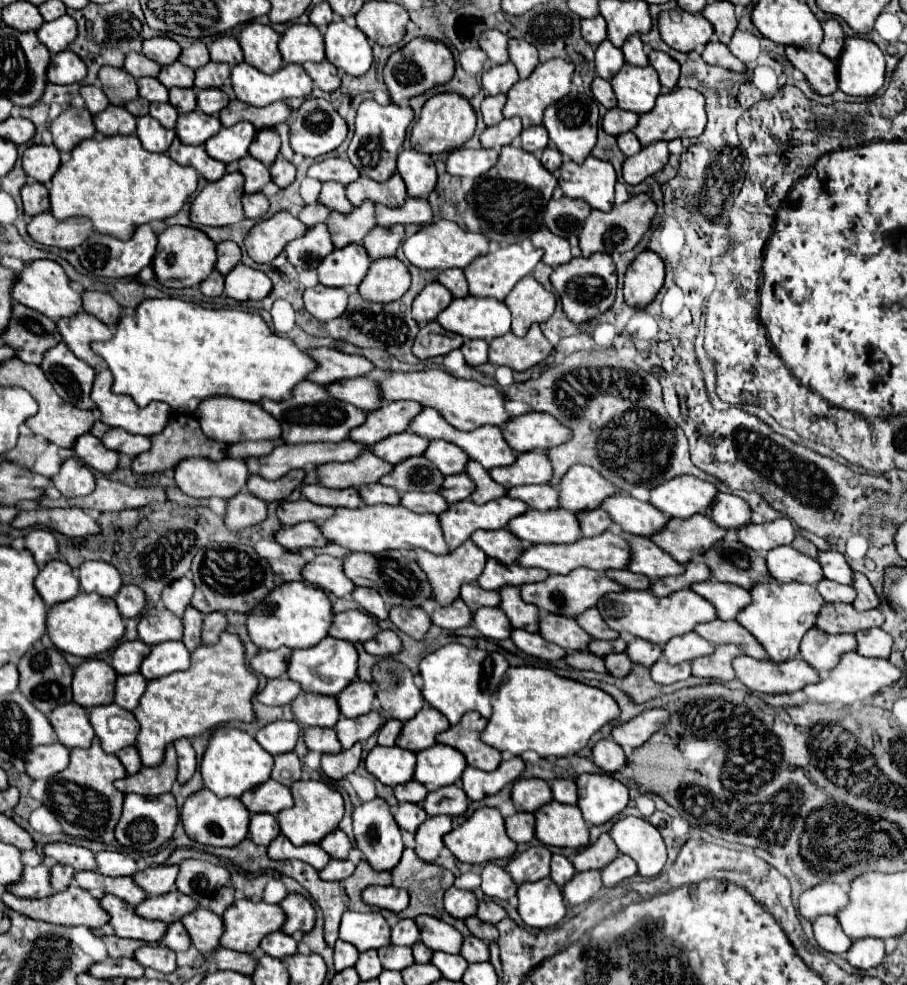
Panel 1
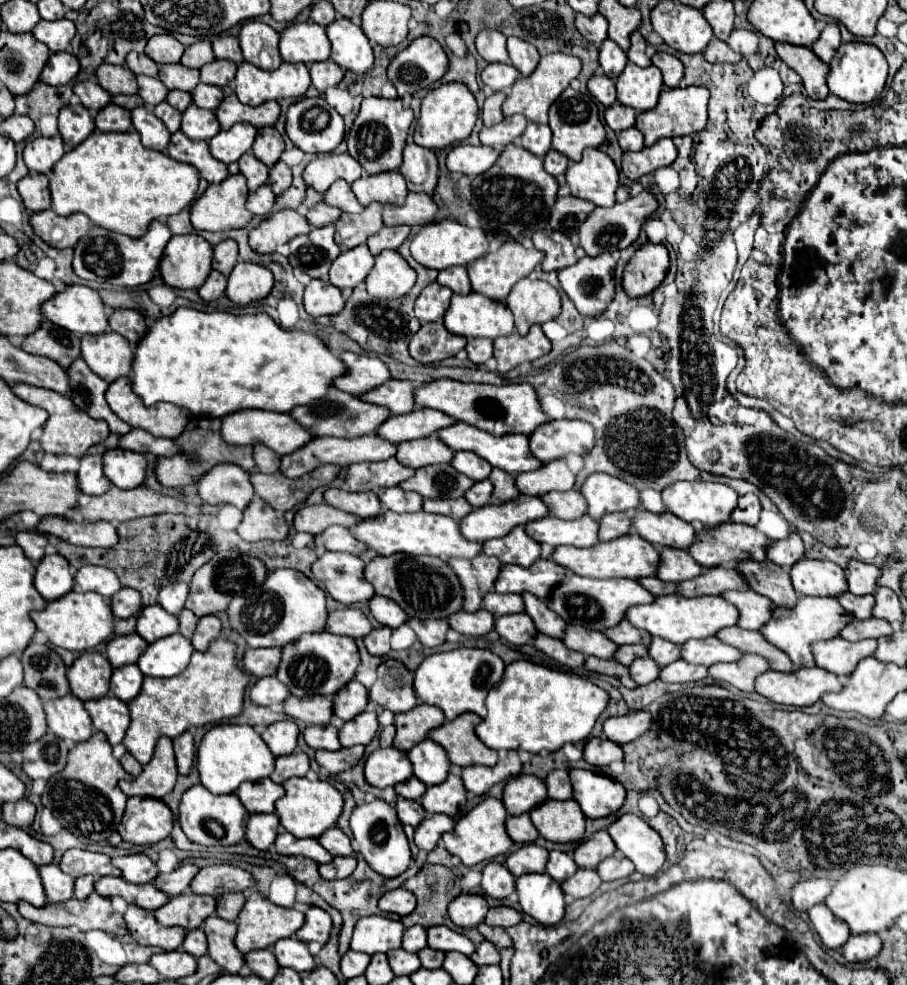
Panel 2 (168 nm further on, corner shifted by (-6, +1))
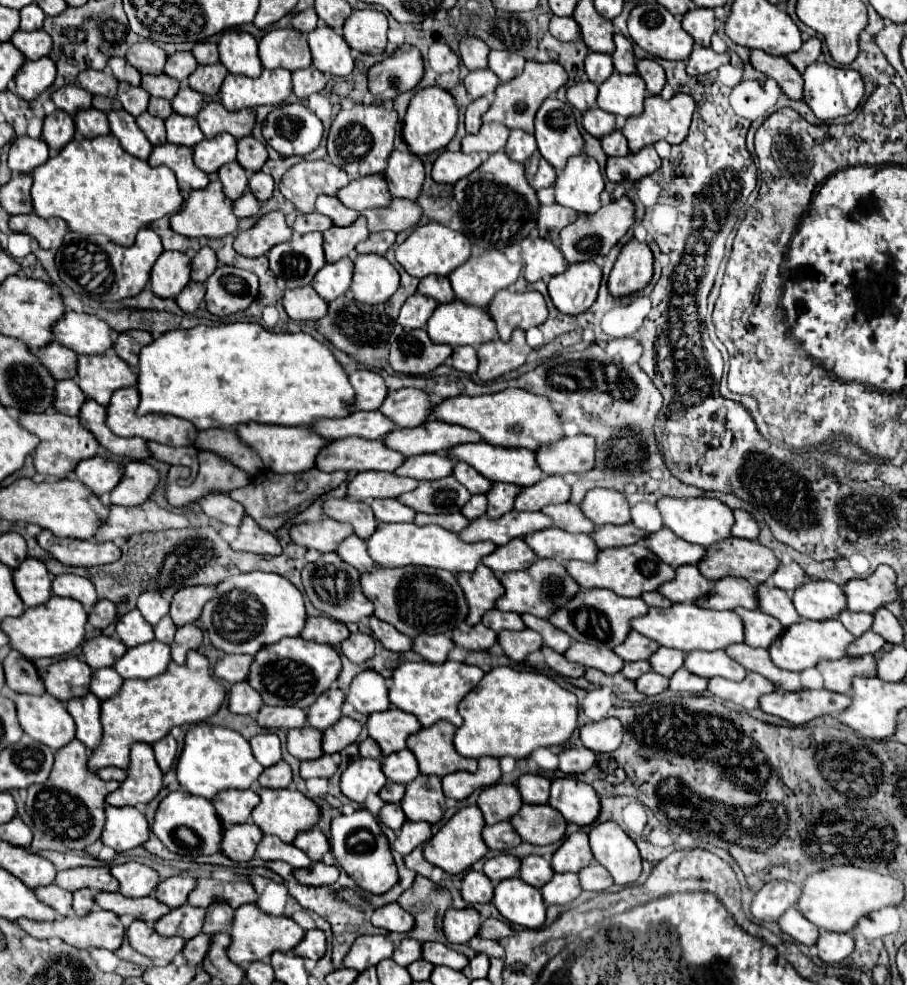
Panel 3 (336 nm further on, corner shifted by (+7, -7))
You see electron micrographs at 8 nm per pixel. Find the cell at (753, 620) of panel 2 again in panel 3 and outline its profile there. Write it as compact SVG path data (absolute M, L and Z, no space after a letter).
M735 609L735 613L743 619L745 625L745 643L751 647L761 647L761 649L769 649L773 645L773 639L777 639L777 635L781 635L783 625L763 613L763 611L749 611L749 609Z

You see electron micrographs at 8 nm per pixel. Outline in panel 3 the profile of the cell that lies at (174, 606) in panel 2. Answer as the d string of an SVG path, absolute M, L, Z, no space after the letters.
M145 591L137 599L137 609L147 623L157 625L157 621L169 613L169 603L157 591Z

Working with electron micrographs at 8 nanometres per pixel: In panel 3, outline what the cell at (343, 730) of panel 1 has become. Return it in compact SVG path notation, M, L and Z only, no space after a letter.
M341 717L335 725L331 725L329 729L323 731L323 739L321 739L323 751L325 753L339 753L347 745L355 743L359 733L361 733L361 725L355 719Z

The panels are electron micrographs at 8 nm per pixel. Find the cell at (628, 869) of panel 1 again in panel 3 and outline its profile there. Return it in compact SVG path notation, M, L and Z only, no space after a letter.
M593 863L585 869L581 869L579 871L579 881L581 881L581 889L593 891L593 893L605 891L613 885L613 879L611 879L609 871L605 871L605 867L601 867L599 863Z

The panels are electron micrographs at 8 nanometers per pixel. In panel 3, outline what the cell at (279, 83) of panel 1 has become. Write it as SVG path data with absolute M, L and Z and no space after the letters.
M263 69L257 79L227 75L221 85L221 103L227 111L245 107L283 105L291 95L291 73L285 69Z

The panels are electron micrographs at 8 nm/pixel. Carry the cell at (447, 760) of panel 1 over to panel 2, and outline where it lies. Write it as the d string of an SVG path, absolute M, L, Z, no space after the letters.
M426 739L408 751L408 759L414 767L414 777L418 777L424 785L438 785L450 775L452 763L450 757L444 755L442 745Z

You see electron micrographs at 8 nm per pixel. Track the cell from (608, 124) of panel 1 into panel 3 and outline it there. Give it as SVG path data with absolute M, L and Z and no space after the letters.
M591 107L589 111L583 113L581 125L583 125L583 129L587 133L591 133L597 139L601 139L607 133L615 131L615 115L613 113L607 113L607 111L599 109L599 107Z

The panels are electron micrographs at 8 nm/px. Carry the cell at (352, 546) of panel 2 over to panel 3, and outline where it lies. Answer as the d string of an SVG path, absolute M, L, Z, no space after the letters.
M357 535L347 537L347 539L339 545L337 553L341 555L341 559L343 559L345 563L353 565L353 567L355 567L355 569L359 569L361 573L371 571L371 569L373 569L373 565L375 565L375 563L373 563L373 559L371 559L371 557L369 557L369 553L367 553L365 541L363 541L363 539L359 539Z

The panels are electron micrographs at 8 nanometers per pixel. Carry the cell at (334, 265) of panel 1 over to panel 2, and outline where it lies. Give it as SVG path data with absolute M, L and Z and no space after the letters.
M366 245L348 249L336 257L330 267L330 283L338 289L354 289L374 267L374 255Z

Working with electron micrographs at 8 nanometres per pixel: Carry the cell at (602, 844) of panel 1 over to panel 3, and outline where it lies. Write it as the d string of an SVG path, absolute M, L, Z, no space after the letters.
M583 831L569 835L551 859L551 867L555 873L579 873L589 863L593 863L593 853L589 847L589 837Z

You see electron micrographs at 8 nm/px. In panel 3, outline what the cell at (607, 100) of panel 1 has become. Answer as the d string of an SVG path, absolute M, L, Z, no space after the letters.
M579 81L567 89L567 101L581 113L595 107L595 99L597 99L597 85L591 81Z

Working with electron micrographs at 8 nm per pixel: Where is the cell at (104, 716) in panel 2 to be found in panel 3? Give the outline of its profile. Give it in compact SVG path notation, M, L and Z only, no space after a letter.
M87 693L81 699L71 699L67 703L67 711L77 725L77 739L85 743L85 747L95 749L103 735L103 727L99 721L101 701L93 693Z

